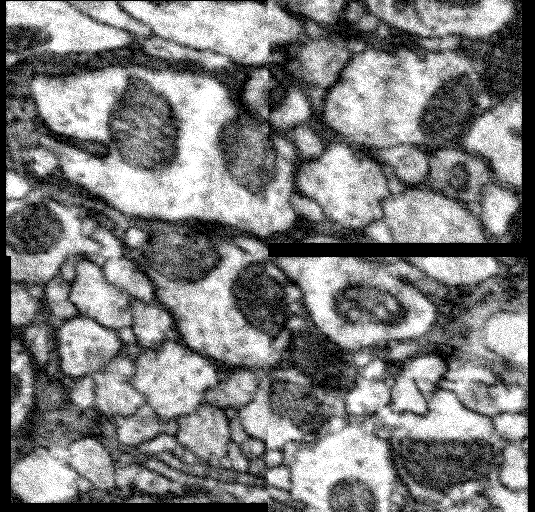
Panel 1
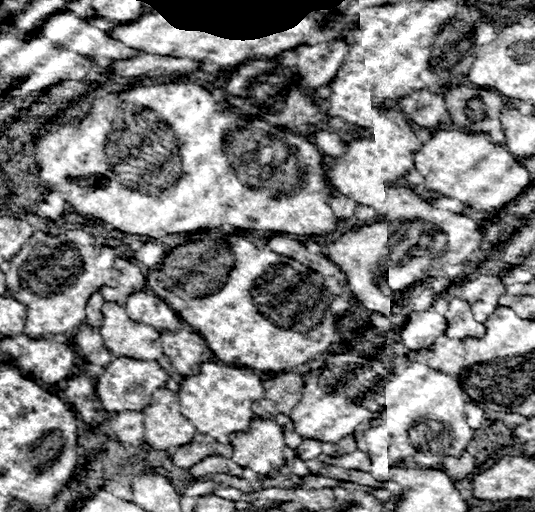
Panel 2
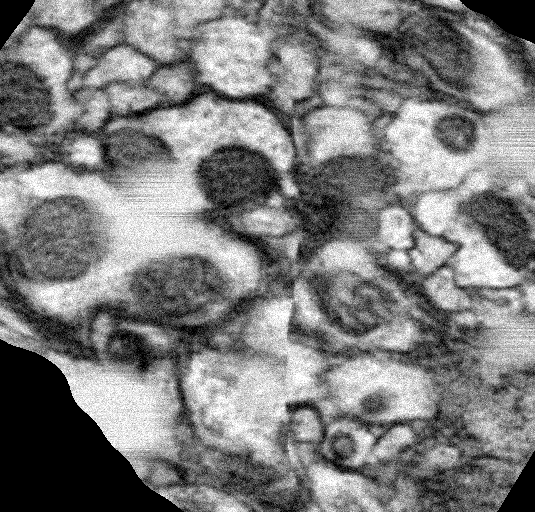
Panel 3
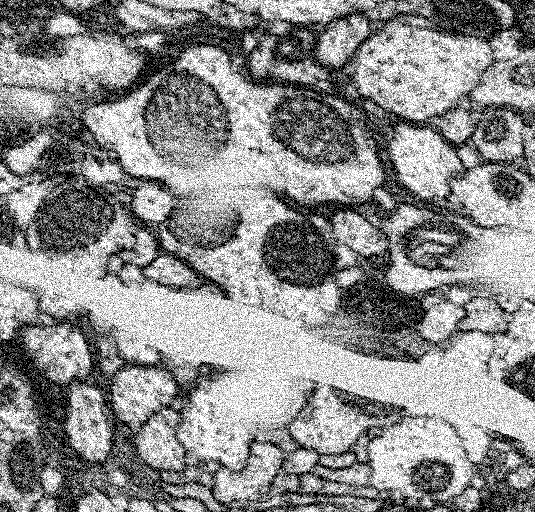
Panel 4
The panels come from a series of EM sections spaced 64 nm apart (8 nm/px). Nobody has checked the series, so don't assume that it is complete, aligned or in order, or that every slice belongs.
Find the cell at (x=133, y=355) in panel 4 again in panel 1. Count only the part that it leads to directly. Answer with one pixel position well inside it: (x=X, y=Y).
(x=94, y=297)

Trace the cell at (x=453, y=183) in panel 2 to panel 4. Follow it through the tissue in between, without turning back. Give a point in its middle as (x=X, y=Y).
(x=497, y=198)

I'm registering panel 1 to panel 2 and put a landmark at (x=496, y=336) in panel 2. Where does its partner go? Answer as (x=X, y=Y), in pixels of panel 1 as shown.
(x=438, y=419)

